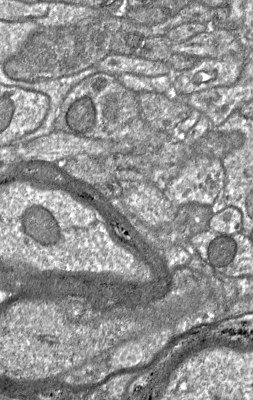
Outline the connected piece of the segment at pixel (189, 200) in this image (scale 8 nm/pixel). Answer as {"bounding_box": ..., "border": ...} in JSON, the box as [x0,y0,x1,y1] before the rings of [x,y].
{"bounding_box":[163,154,225,207],"border":[[[198,154],[182,165],[163,192],[178,207],[187,204],[211,206],[223,192],[225,177],[221,159]]]}

